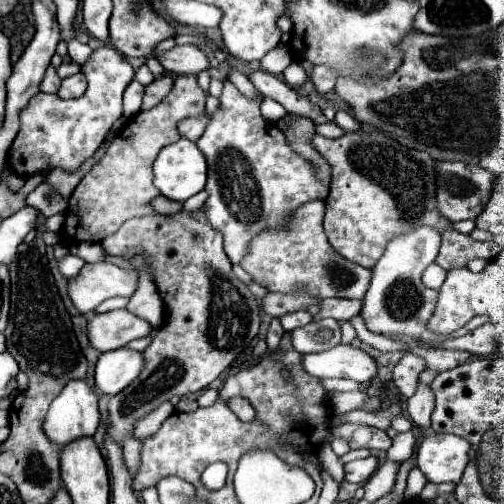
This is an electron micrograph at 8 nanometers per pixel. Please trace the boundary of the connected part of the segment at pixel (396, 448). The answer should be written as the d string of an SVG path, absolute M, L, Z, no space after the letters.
M412 432L398 434L392 442L392 448L386 452L386 460L388 462L400 462L400 456L412 456L414 444L416 444L416 440L414 440Z

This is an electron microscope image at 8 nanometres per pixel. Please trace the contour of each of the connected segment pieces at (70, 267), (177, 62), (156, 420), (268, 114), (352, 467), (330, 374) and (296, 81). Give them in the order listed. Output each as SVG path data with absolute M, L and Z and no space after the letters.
M70 254L70 256L66 256L66 258L62 258L62 260L58 260L58 266L60 266L60 272L66 276L66 278L72 278L74 274L78 274L80 270L82 270L82 266L84 266L86 262L82 260L82 258L78 258L78 256L74 256L74 254Z
M174 46L172 50L164 52L158 56L160 64L164 66L164 70L174 72L174 74L200 74L202 70L210 68L208 56L196 48L196 46Z
M170 402L160 404L158 408L154 408L152 414L148 414L146 418L140 418L140 422L136 422L136 426L134 426L134 436L146 438L146 436L158 432L158 428L162 426L162 422L164 422L172 412L174 412L174 406L172 406Z
M264 98L260 110L262 110L262 116L264 116L266 120L270 120L270 122L278 122L282 116L286 116L284 106L278 104L278 102L274 102L272 98Z
M374 456L366 458L366 460L354 460L354 462L348 462L344 466L344 472L346 472L346 480L348 482L354 482L354 484L364 484L376 470L378 466L378 460Z
M338 344L326 352L306 354L304 370L316 378L350 378L356 382L372 382L378 374L376 360L366 354L362 348L354 348L352 344Z
M292 60L290 66L284 70L284 78L286 78L290 88L294 88L294 90L300 88L304 84L304 80L306 80L306 72L302 68L302 62L300 60Z

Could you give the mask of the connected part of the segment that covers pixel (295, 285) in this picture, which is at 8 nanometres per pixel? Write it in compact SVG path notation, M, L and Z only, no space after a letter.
M322 200L304 204L294 212L286 230L280 232L266 230L258 234L250 244L250 254L242 260L240 266L270 292L290 292L306 286L318 298L334 296L364 302L372 272L354 262L344 260L338 252L332 250L322 228L322 218L324 218Z

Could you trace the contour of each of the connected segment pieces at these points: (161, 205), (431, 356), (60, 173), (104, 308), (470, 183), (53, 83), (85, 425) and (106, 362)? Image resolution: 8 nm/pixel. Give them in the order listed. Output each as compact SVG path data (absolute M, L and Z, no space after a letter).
M164 196L154 198L150 206L152 206L152 208L154 208L154 212L158 212L158 214L172 214L172 210L182 208L182 204L180 204L180 202L172 202L172 200L164 198Z
M414 348L412 352L416 352L418 356L422 356L428 364L428 368L434 368L438 372L442 370L450 370L466 360L470 360L470 352L466 350L424 350L424 348Z
M110 132L108 138L102 142L102 146L94 152L94 156L92 156L90 160L86 160L86 162L84 162L76 172L66 172L66 170L58 170L58 168L54 168L52 172L46 174L46 182L52 184L52 186L54 186L54 188L64 196L64 198L70 198L70 194L74 192L74 186L76 186L76 184L84 178L84 174L86 174L86 172L88 172L88 170L90 170L90 168L92 168L92 166L94 166L102 156L104 156L106 146L110 144L110 140L112 140L114 136L116 136L116 134Z
M108 298L106 302L102 302L96 312L108 312L108 310L120 310L128 306L128 298Z
M438 162L438 190L436 190L438 210L450 222L476 220L476 216L484 210L486 202L490 200L494 184L496 184L496 176L480 166L464 164L464 162Z
M48 68L44 74L44 80L40 82L40 92L48 92L48 94L56 94L60 88L60 78L56 76L56 68Z
M74 380L74 382L68 382L66 388L50 404L48 416L44 420L44 432L50 438L50 442L62 450L66 444L74 440L94 436L98 424L100 424L100 412L98 412L98 398L94 390L84 380Z
M118 348L112 352L104 352L100 354L94 370L96 388L104 394L116 396L120 390L124 390L128 384L134 382L142 366L144 358L136 350Z

